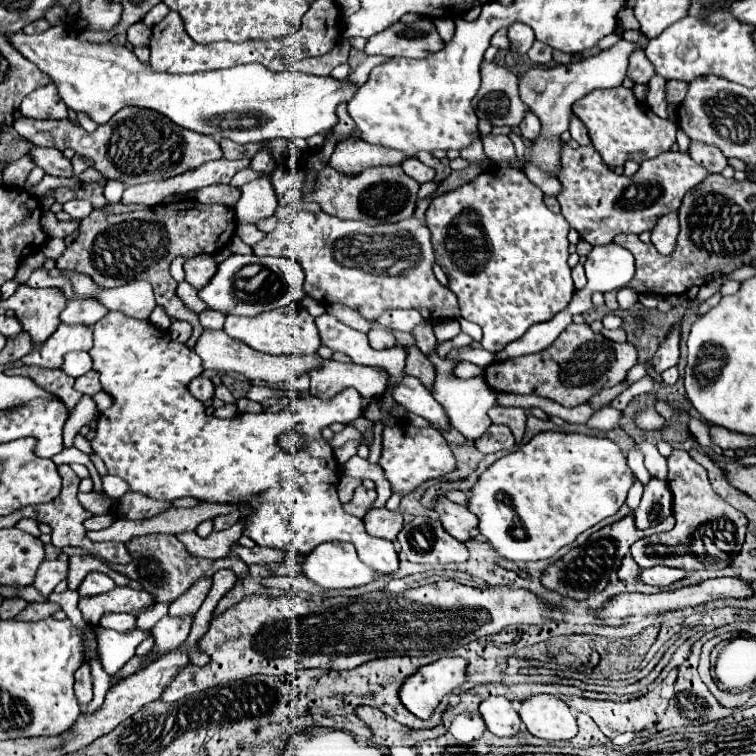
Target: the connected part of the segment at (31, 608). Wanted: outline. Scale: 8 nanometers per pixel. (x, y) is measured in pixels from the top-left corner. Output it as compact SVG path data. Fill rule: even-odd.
M52 602L44 603L28 603L28 606L16 616L17 620L26 620L26 622L36 622L36 620L44 620L48 616L52 616L52 612L56 612L60 606L52 604Z

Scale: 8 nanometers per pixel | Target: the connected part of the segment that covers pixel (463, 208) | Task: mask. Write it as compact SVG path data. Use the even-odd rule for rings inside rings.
M496 168L452 192L436 196L426 210L426 226L432 232L436 262L448 276L448 288L460 302L462 318L482 328L484 338L480 344L490 352L500 352L506 344L522 338L530 326L552 320L570 304L574 294L570 268L566 264L570 226L562 214L546 208L542 196L542 190L536 188L522 170Z

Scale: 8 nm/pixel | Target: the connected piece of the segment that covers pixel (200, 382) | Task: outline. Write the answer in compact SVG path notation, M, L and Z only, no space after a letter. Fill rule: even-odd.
M204 376L194 378L188 388L190 388L190 394L196 400L200 400L200 402L206 402L206 400L212 400L214 398L214 384L208 378L204 378Z

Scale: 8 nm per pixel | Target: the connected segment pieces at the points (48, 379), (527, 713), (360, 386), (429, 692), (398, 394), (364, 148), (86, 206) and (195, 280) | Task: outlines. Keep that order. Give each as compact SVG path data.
M20 366L20 368L8 368L6 374L32 378L42 390L46 390L46 392L54 394L58 400L62 400L68 408L68 414L74 410L74 406L82 398L82 394L74 390L74 378L66 376L62 370L48 370L48 368L38 368L38 366Z
M538 694L524 700L520 706L520 718L532 736L550 742L570 740L578 734L576 718L570 708L550 694Z
M326 360L322 370L310 372L312 384L310 394L320 400L332 400L340 390L356 388L366 398L382 396L386 388L388 372L378 366L360 366L360 364L342 364L336 360Z
M454 656L440 658L418 668L410 680L402 682L402 690L398 692L402 704L408 708L408 712L422 720L430 718L440 700L468 680L466 666L466 658Z
M404 376L400 386L396 386L392 390L392 394L394 394L396 402L400 402L404 408L408 408L408 412L428 420L432 428L450 430L450 420L448 420L444 408L434 400L430 390L418 378Z
M344 140L336 146L328 166L344 174L358 174L370 166L394 166L404 160L406 156L398 150L372 146L360 140Z
M70 200L70 202L64 204L64 212L68 212L68 214L70 214L72 218L76 218L76 220L86 218L92 210L94 210L92 204L86 202L86 200Z
M200 254L200 256L194 256L190 260L186 260L184 264L184 272L186 272L186 282L192 284L196 290L204 288L212 276L216 274L216 260L208 254Z

